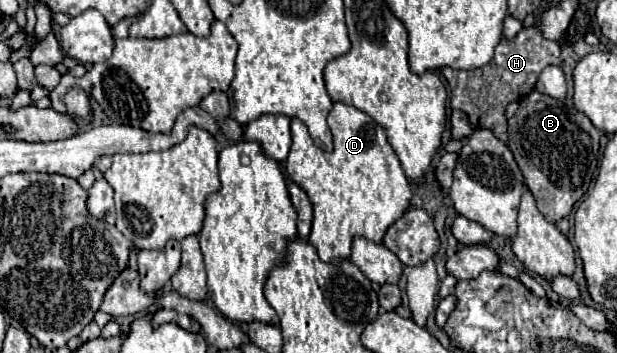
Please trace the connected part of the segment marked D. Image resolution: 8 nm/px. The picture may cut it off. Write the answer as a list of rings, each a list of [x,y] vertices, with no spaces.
[[[333,103],[333,109],[329,111],[329,129],[333,133],[333,151],[321,151],[315,143],[311,143],[309,131],[301,119],[291,119],[291,137],[293,145],[285,161],[287,175],[307,193],[313,203],[313,229],[308,237],[308,242],[317,249],[321,261],[339,263],[341,259],[347,259],[351,253],[351,239],[355,235],[361,235],[369,241],[381,243],[387,227],[395,223],[409,205],[411,199],[411,187],[407,181],[407,175],[387,139],[387,131],[377,125],[367,113],[359,111],[357,107],[345,105],[345,103]]]

